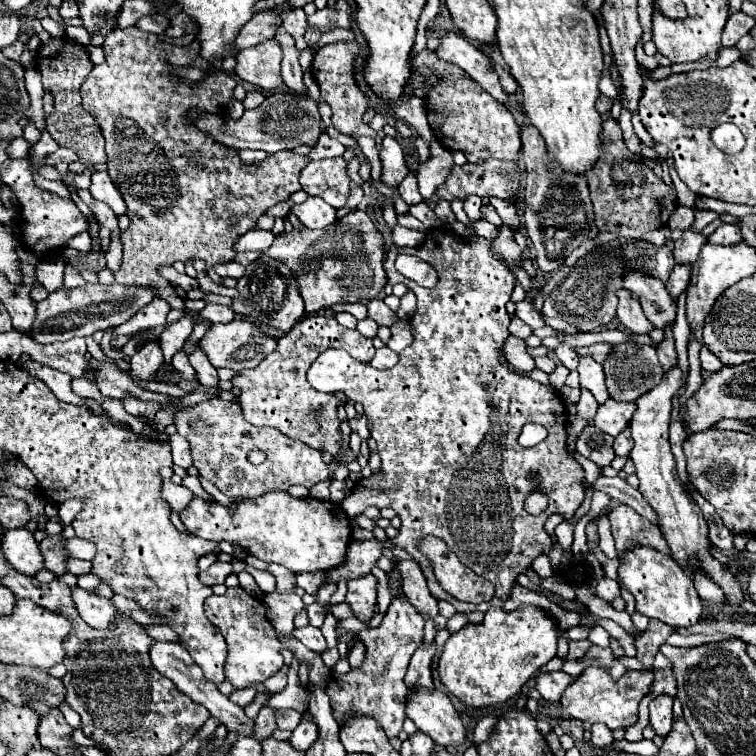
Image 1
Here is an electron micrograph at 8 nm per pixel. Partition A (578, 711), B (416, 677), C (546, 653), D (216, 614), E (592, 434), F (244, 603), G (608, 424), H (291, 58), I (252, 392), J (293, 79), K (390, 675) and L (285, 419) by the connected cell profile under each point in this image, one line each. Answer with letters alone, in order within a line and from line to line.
A
B
C
D F
E
G
H J
I L
K

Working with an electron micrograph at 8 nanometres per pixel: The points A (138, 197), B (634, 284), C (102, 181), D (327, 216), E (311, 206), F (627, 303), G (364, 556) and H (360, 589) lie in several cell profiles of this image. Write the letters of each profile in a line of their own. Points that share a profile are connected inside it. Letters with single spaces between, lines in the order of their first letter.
A
B
C
D E
F
G
H

